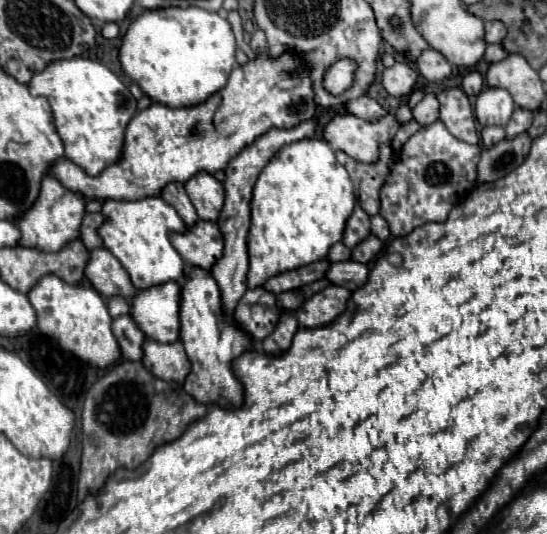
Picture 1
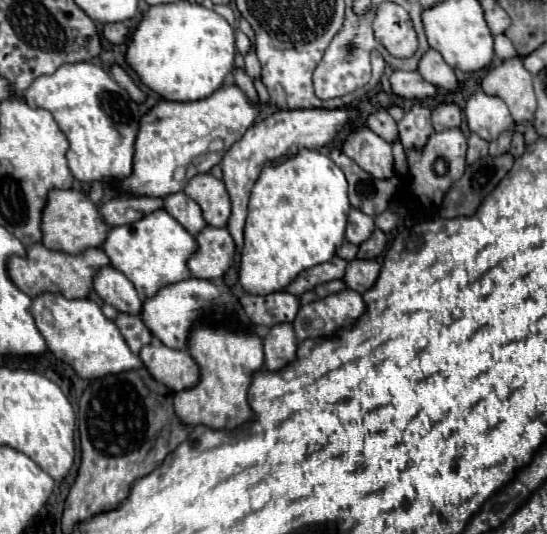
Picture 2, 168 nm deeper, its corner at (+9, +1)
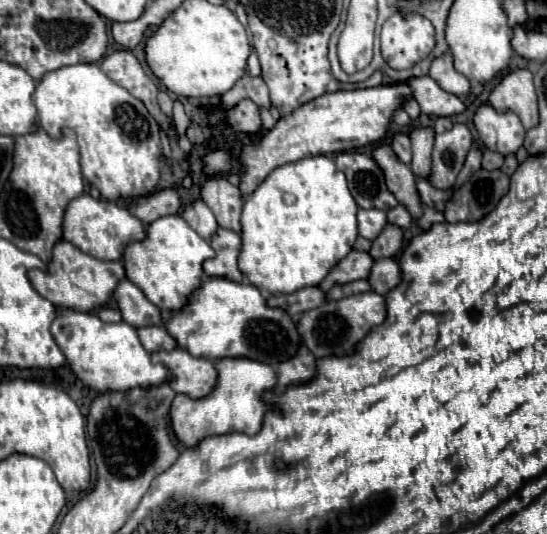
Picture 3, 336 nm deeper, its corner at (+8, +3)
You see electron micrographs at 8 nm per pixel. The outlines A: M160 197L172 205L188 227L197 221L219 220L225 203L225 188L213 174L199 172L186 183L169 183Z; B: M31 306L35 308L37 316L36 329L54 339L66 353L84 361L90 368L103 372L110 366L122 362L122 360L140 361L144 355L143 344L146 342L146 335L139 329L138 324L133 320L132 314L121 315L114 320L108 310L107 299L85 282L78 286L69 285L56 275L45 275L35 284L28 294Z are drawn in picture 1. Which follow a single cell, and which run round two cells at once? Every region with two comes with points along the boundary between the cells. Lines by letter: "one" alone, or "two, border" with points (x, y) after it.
A: two, border (184, 184), (184, 190), (200, 219)
B: two, border (114, 320), (111, 323), (111, 329), (124, 359)

